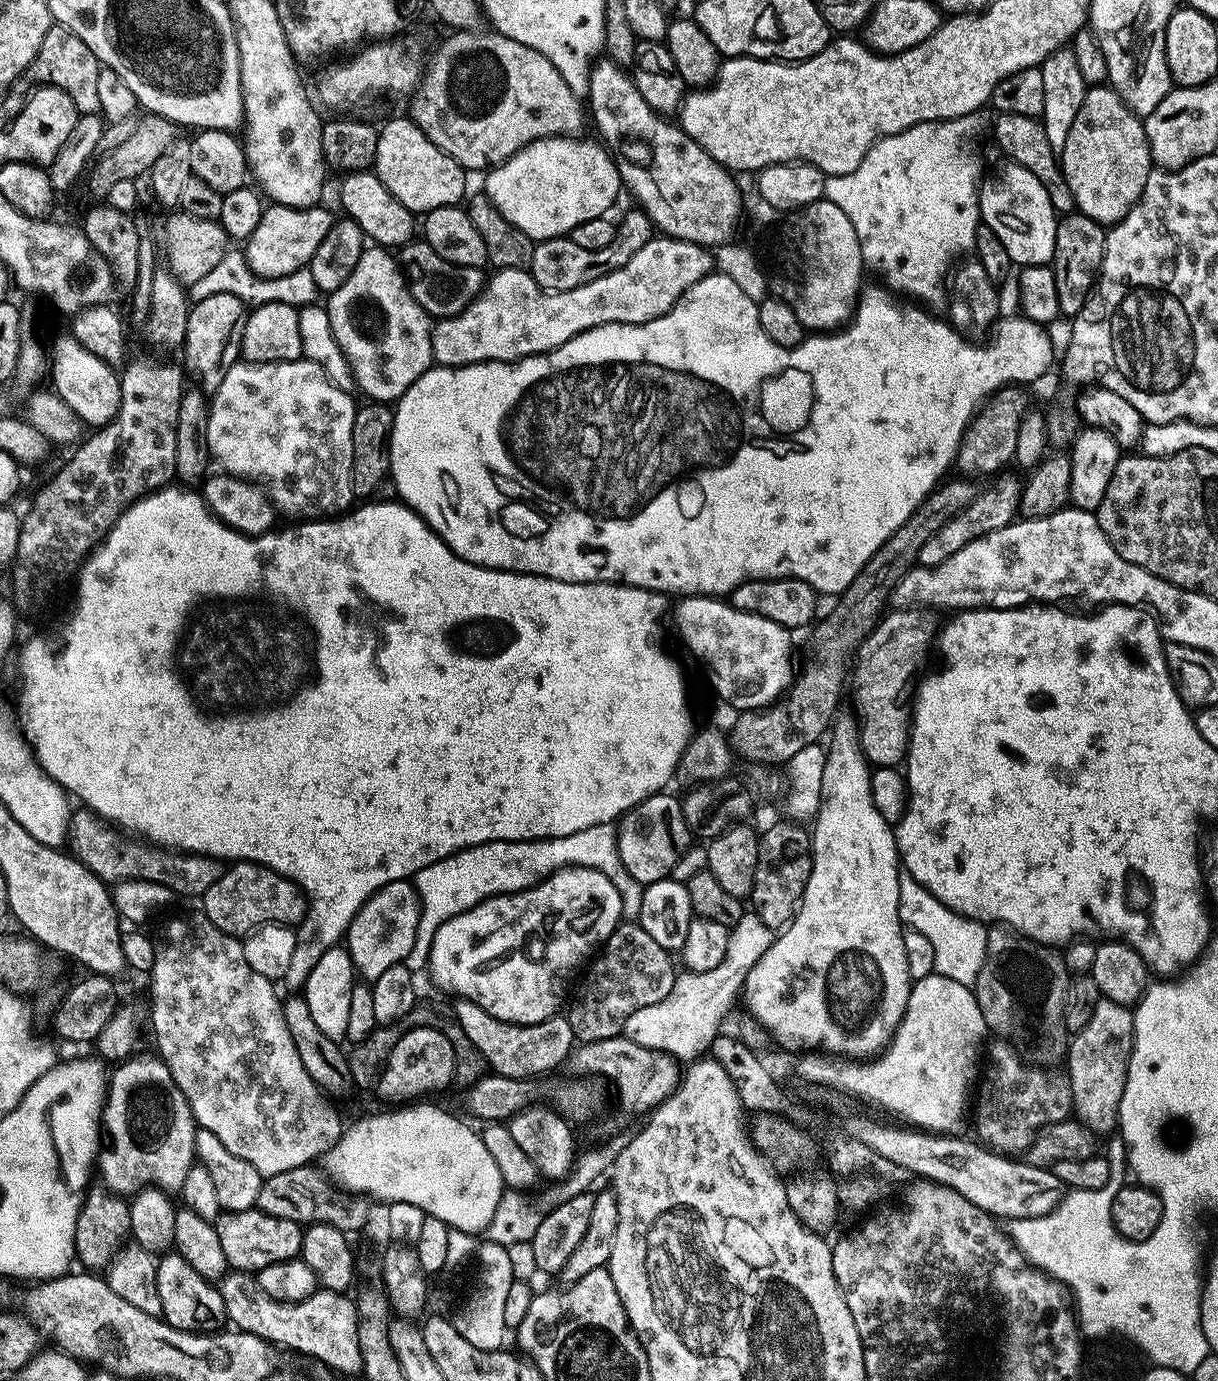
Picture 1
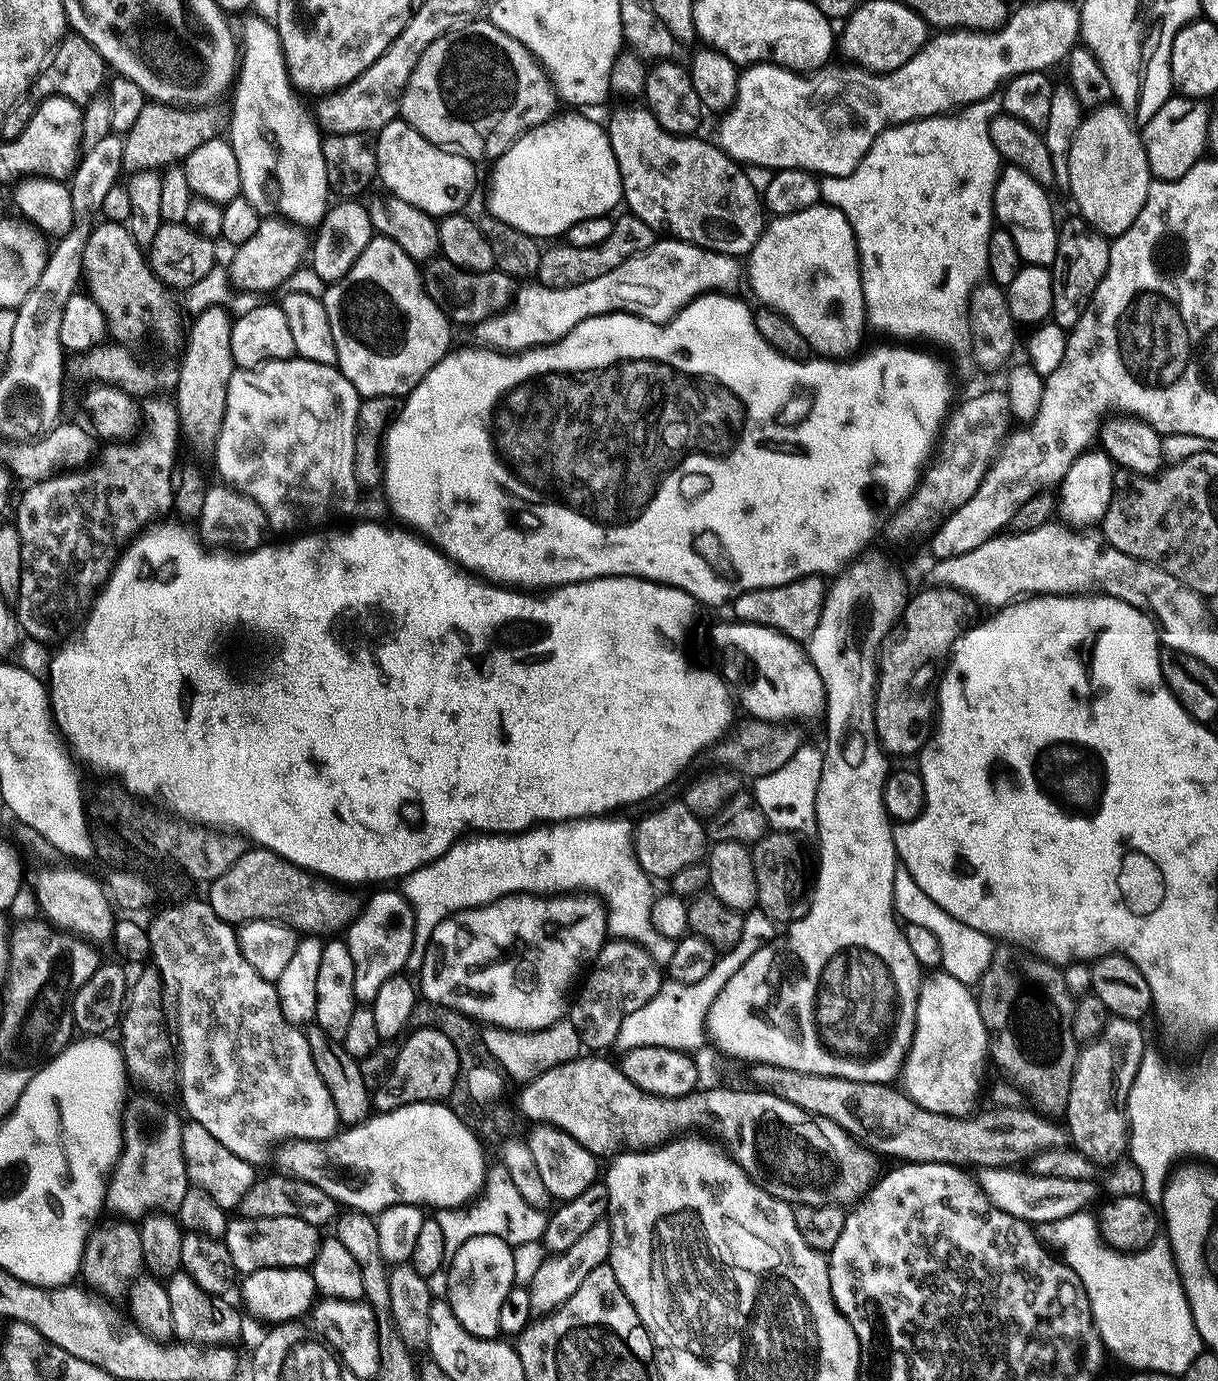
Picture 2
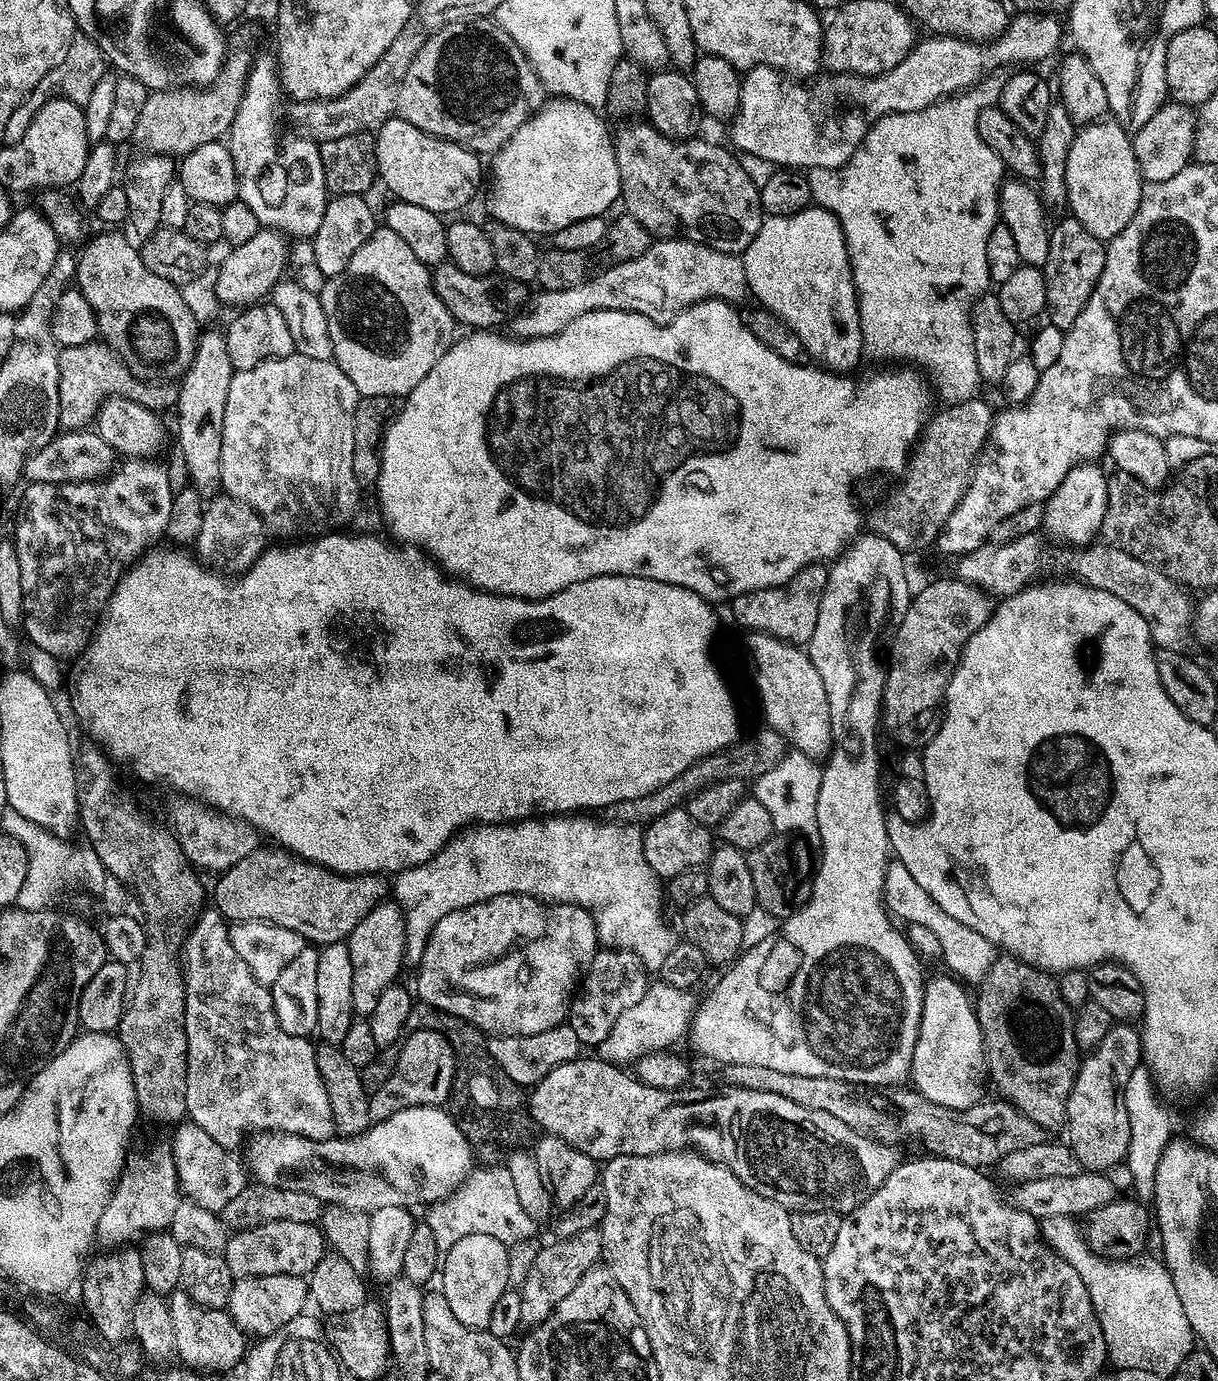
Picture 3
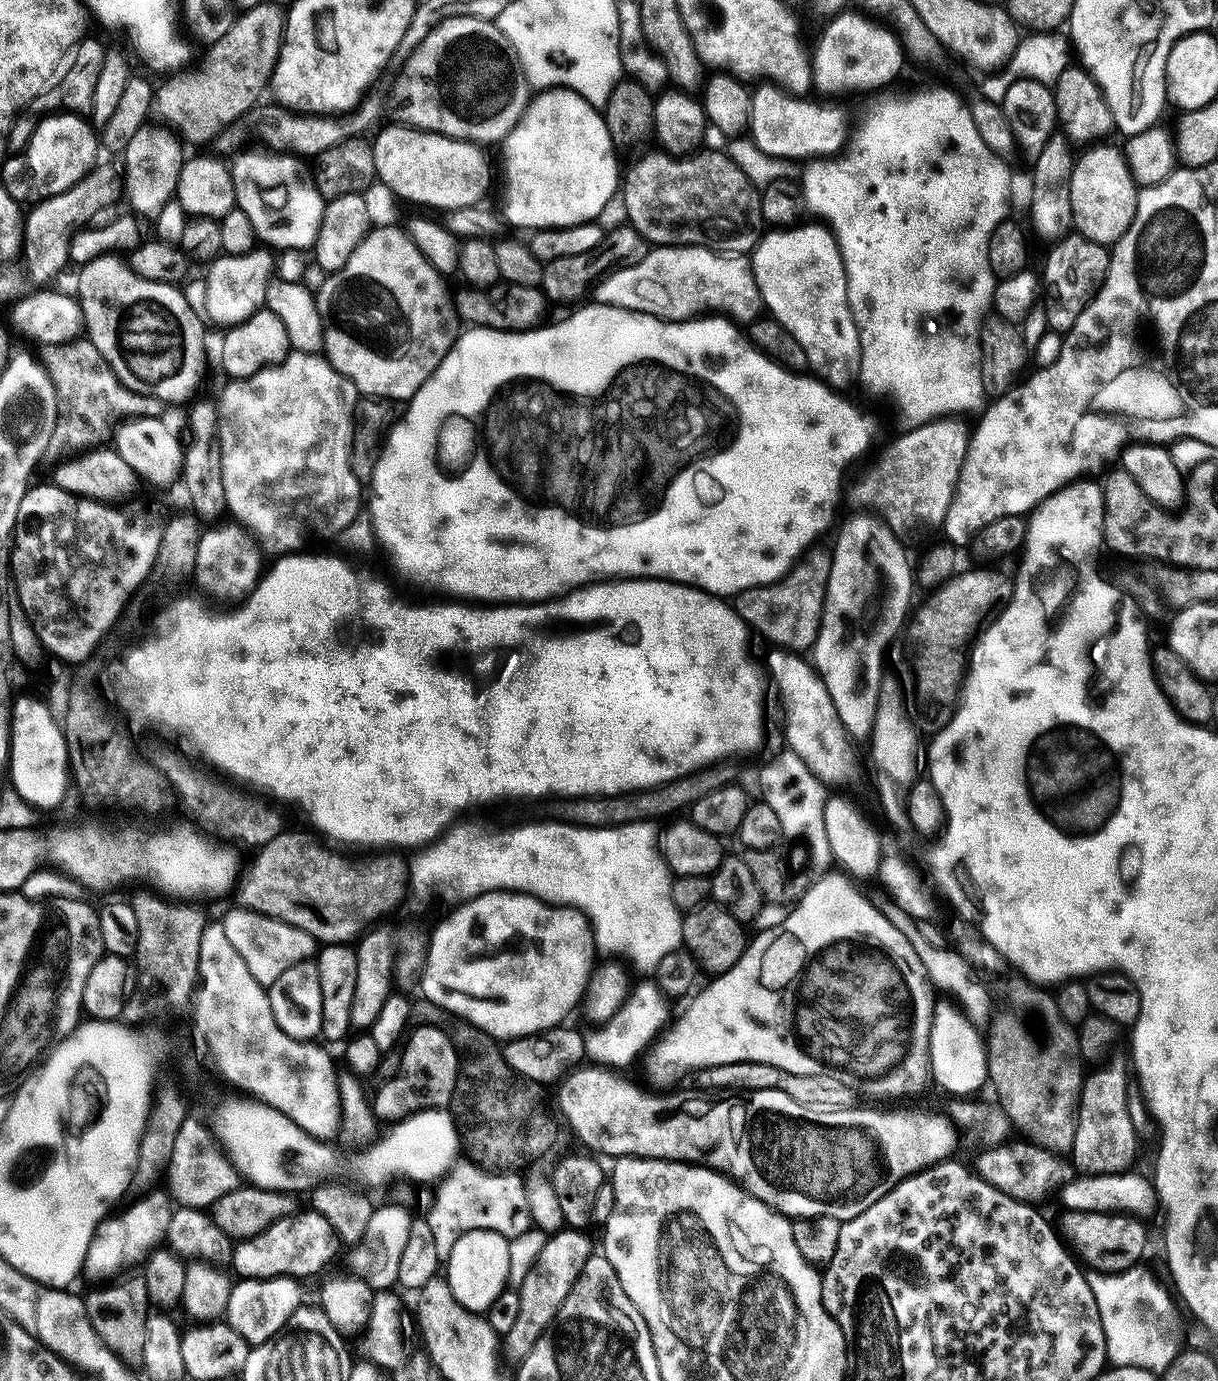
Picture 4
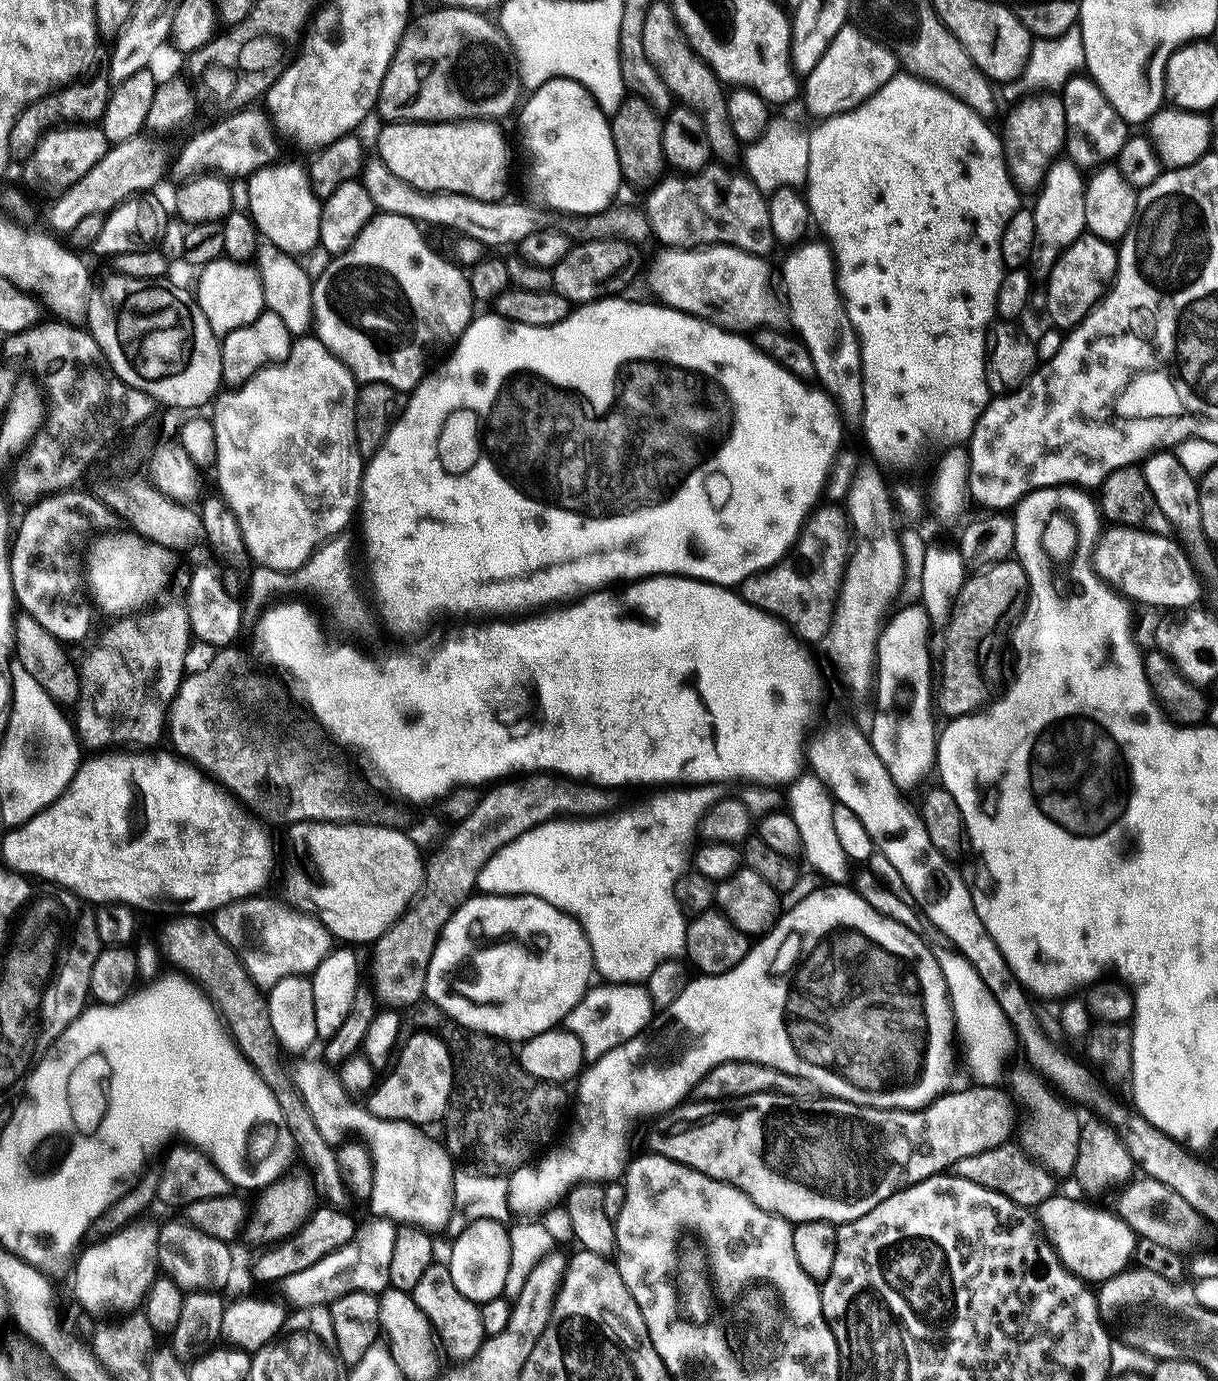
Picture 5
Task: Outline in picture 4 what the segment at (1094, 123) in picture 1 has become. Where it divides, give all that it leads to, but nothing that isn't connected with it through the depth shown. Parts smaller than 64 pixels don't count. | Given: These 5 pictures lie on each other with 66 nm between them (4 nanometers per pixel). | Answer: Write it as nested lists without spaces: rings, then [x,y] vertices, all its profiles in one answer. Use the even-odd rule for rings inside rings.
[[[1100,142],[1095,146],[1088,146],[1084,152],[1075,157],[1072,166],[1072,177],[1070,178],[1070,206],[1072,207],[1072,228],[1090,242],[1098,242],[1105,246],[1117,244],[1130,230],[1130,222],[1134,222],[1134,210],[1136,209],[1136,198],[1138,185],[1133,180],[1128,163],[1124,160],[1124,153],[1119,147],[1111,148],[1108,142]]]

